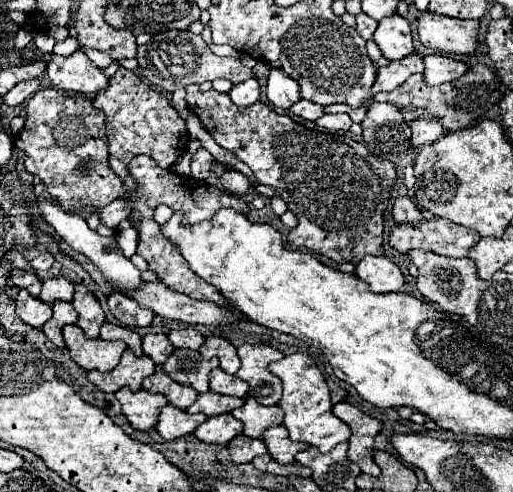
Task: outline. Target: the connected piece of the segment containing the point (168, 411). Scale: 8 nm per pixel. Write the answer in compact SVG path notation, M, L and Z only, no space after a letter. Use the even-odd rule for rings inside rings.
M165 405L159 413L159 423L155 429L165 441L171 441L171 439L179 439L187 433L193 433L205 419L207 417L203 413L189 415L183 409L177 409L173 405Z

